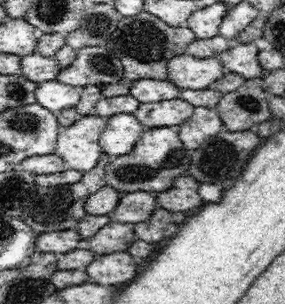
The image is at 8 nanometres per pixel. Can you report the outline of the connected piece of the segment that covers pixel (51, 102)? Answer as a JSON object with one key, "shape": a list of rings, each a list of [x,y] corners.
{"shape":[[[54,79],[39,83],[35,90],[35,97],[38,103],[57,116],[64,108],[76,106],[82,91],[83,87],[62,84]]]}

